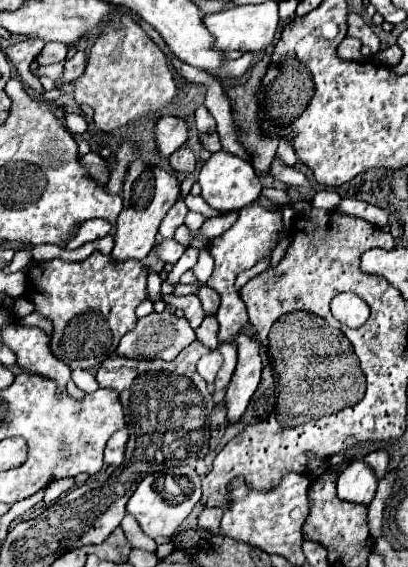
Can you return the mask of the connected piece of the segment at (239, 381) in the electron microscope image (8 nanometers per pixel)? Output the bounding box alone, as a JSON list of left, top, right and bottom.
[227,332,261,422]

